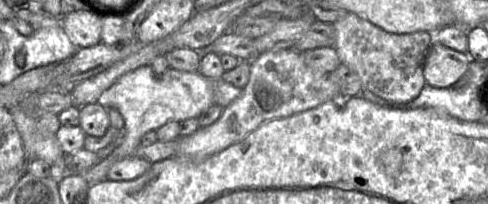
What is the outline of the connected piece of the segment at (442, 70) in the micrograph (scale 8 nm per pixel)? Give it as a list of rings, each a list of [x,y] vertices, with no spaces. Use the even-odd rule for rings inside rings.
[[[433,42],[424,62],[426,83],[437,88],[451,87],[461,79],[470,62],[467,53]]]

